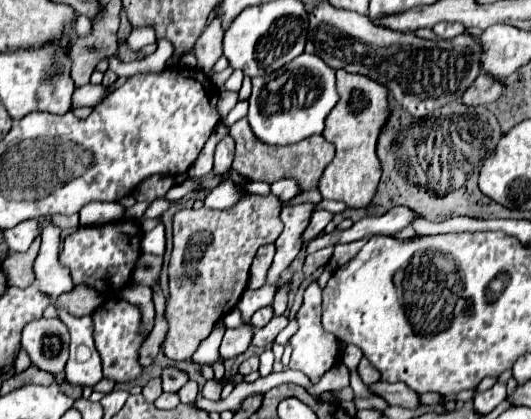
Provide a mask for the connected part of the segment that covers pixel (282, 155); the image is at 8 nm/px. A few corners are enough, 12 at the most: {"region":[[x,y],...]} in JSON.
{"region":[[235,122],[233,170],[247,180],[317,182],[335,148],[323,136],[263,144]]}

